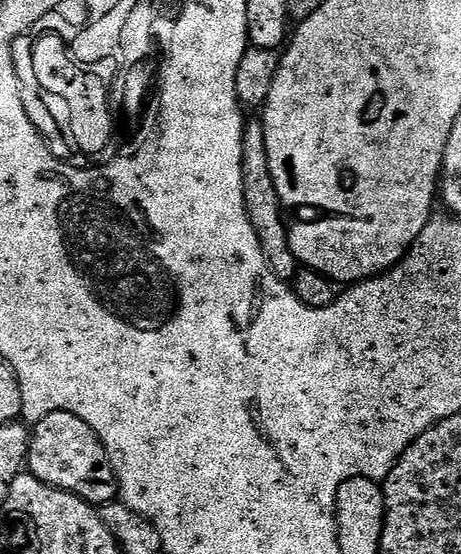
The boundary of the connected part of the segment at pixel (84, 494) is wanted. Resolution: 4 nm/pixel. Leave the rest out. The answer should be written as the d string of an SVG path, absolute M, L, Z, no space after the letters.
M52 412L34 424L27 467L41 482L74 493L94 507L109 504L120 494L117 473L101 437L71 412Z

